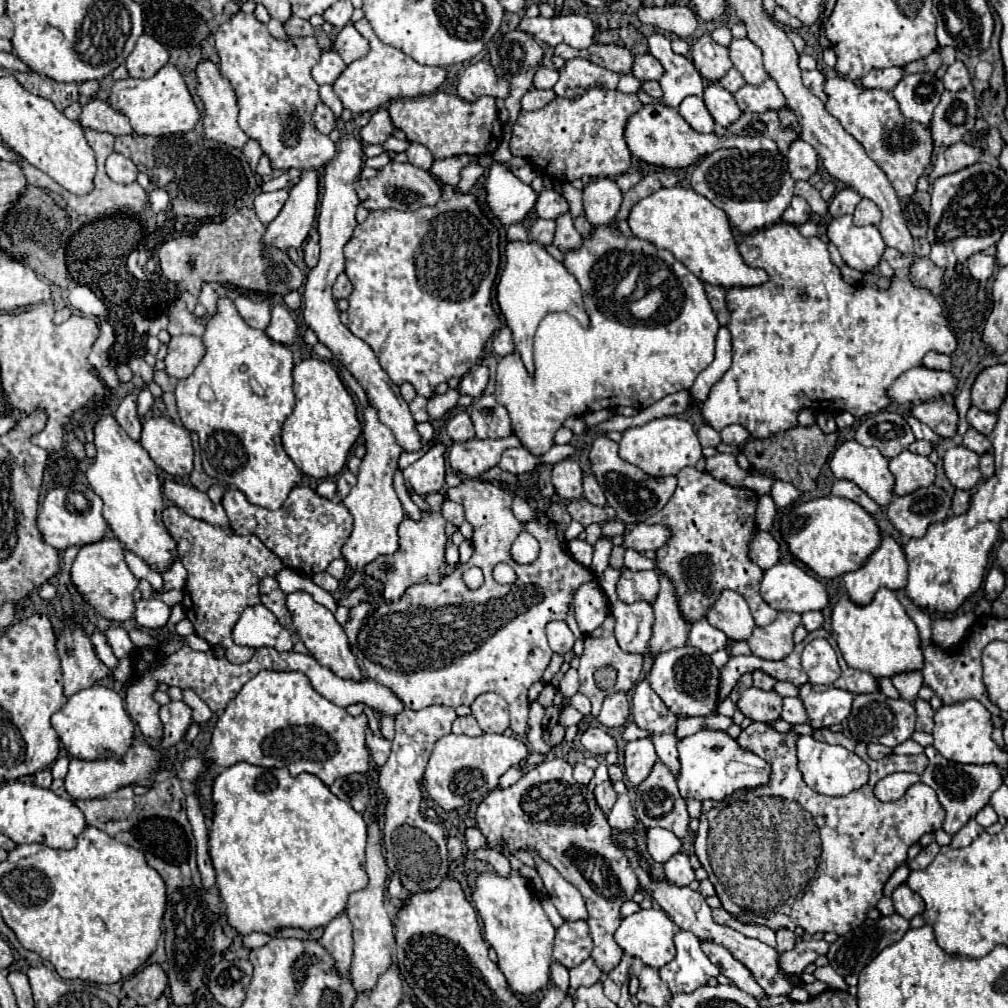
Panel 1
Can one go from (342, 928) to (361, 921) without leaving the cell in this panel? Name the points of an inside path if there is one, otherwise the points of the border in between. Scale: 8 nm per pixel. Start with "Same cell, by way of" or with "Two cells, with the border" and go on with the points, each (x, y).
Two cells, with the border (344, 912), (347, 913), (348, 919), (352, 922), (353, 927), (354, 946), (349, 976)

